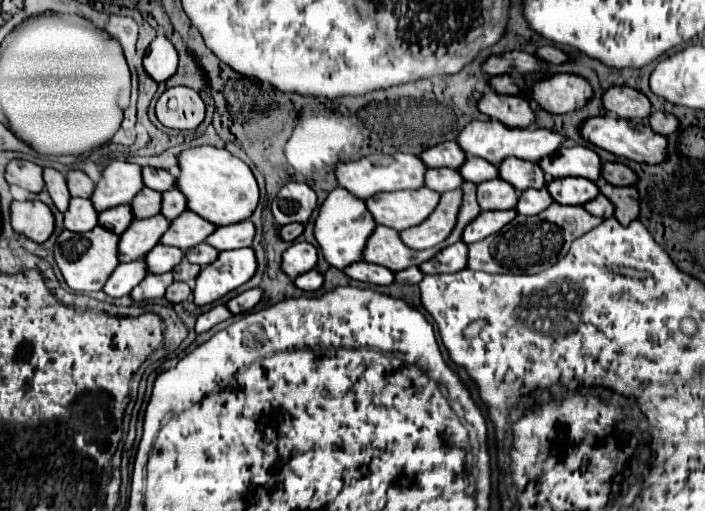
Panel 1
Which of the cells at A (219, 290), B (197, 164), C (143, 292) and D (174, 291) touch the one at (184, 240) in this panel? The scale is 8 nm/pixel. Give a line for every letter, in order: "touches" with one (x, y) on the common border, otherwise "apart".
A: apart
B: touches (202, 217)
C: apart
D: apart

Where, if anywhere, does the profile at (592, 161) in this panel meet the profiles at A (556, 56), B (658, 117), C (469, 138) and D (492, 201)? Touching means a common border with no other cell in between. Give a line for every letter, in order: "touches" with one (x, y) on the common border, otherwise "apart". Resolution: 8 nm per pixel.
A: apart
B: apart
C: touches (549, 154)
D: apart

